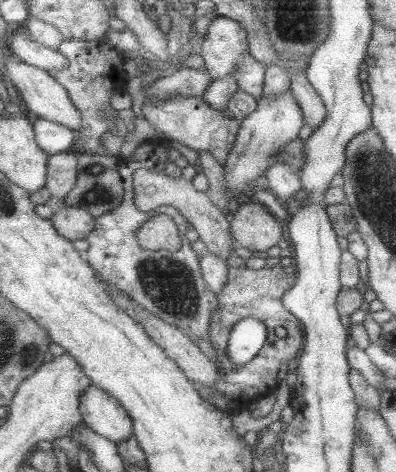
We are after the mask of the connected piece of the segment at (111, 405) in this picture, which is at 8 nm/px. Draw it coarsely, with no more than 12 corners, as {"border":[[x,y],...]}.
{"border":[[95,385],[82,395],[84,421],[118,445],[134,419],[119,399]]}

